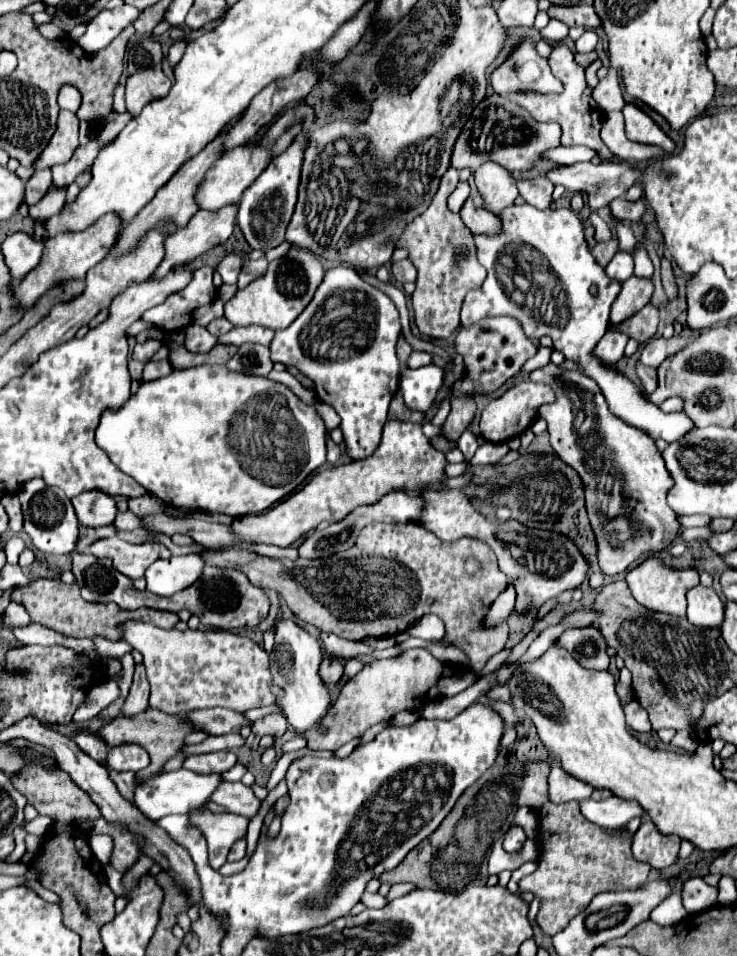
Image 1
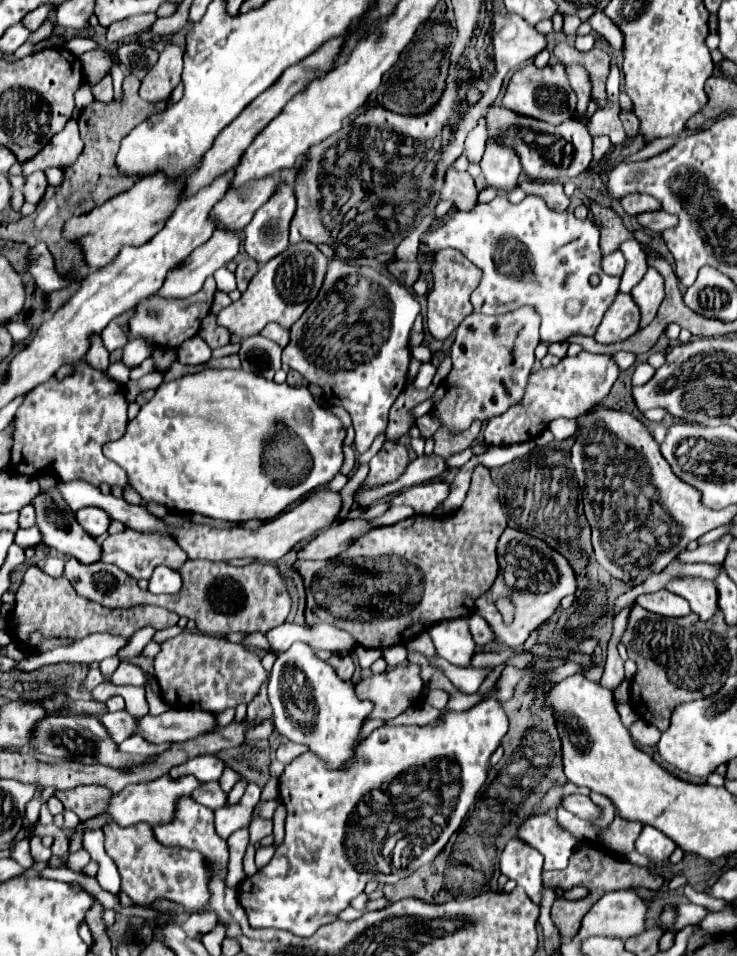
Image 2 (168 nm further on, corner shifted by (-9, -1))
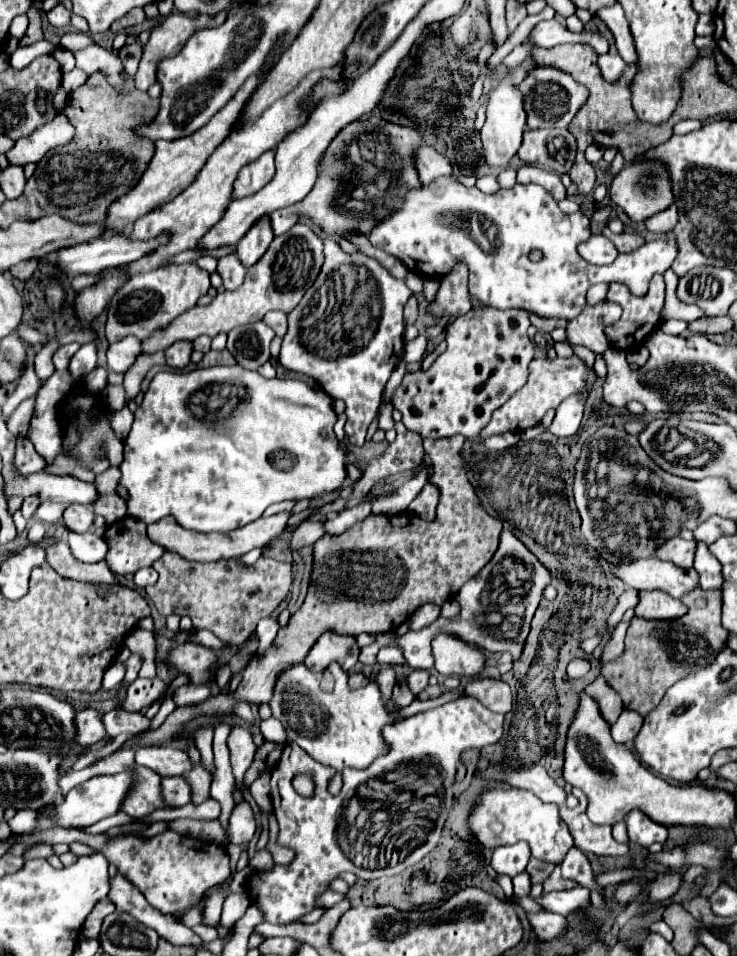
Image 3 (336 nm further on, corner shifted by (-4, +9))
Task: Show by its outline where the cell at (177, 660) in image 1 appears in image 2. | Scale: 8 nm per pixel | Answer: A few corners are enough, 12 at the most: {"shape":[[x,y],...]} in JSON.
{"shape":[[224,636],[160,644],[166,704],[214,714],[248,706],[270,676]]}

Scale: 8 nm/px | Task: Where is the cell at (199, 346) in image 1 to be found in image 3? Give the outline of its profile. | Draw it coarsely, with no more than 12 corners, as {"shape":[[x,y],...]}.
{"shape":[[175,342],[165,350],[167,366],[189,364],[191,342]]}

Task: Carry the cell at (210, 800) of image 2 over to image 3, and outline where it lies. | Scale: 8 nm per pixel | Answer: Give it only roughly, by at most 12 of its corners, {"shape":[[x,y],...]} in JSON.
{"shape":[[181,776],[163,778],[163,802],[171,808],[191,802]]}

